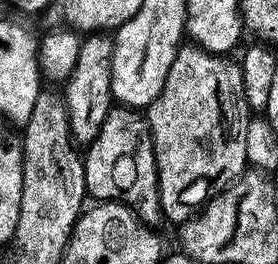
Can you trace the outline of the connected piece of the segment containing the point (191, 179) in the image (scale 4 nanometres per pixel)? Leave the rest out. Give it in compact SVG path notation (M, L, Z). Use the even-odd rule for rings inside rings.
M193 42L183 43L168 70L164 90L160 90L149 108L145 109L144 115L146 123L150 125L150 136L154 139L160 192L167 209L201 209L211 196L247 171L245 130L252 119L252 110L244 94L241 67L235 61L233 64L225 55L205 52ZM170 160L178 160L178 168L170 168Z

